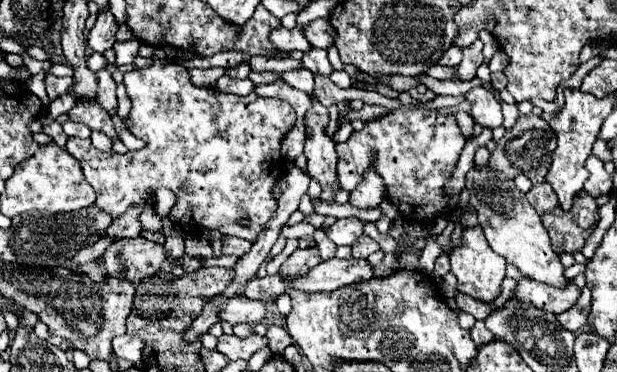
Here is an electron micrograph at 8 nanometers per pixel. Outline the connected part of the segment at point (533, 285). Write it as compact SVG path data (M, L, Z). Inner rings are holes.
M517 280L517 286L511 296L523 304L531 304L543 312L551 312L557 316L577 302L581 290L573 282L569 282L567 288L553 288L535 280Z

